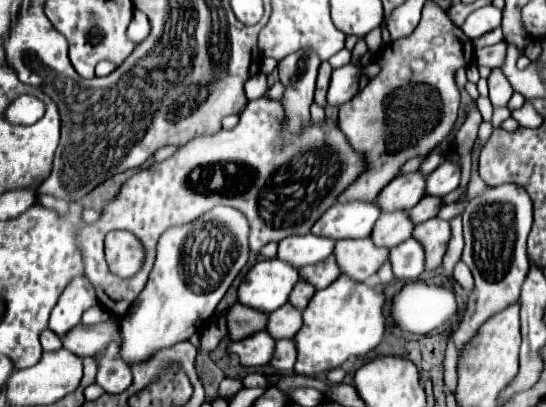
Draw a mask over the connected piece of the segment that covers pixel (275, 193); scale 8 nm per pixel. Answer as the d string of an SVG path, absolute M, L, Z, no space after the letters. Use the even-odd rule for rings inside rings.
M266 95L250 101L234 129L222 129L212 137L192 139L170 159L140 169L140 173L124 181L116 197L102 209L96 223L80 225L76 241L84 257L84 271L108 311L122 317L134 303L148 281L156 257L156 241L168 225L192 221L212 209L212 205L236 207L250 221L250 251L256 255L270 241L306 235L336 203L338 195L366 171L364 157L352 149L338 123L330 119L324 123L308 121L300 135L292 135L286 131L284 121L286 113L280 101ZM116 229L130 231L144 247L144 263L140 271L128 279L114 275L104 259L102 241L106 233Z

